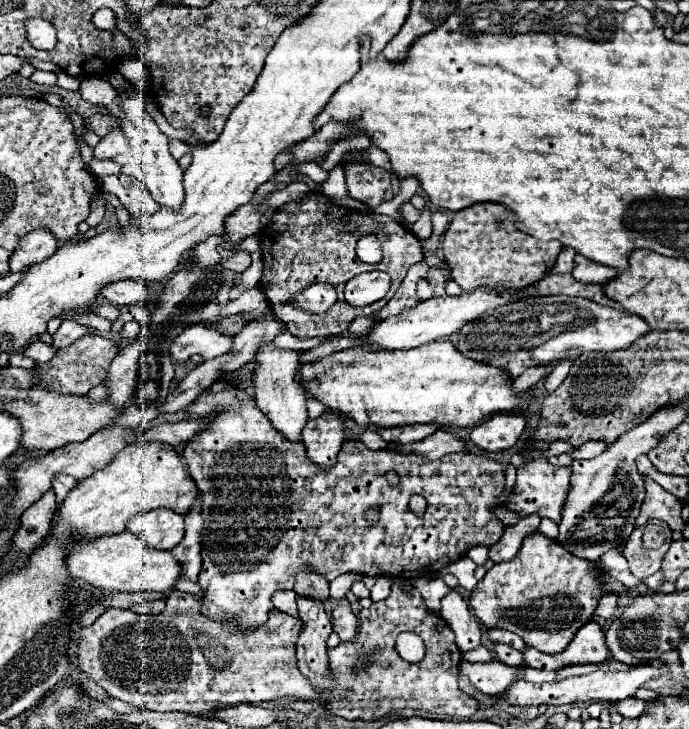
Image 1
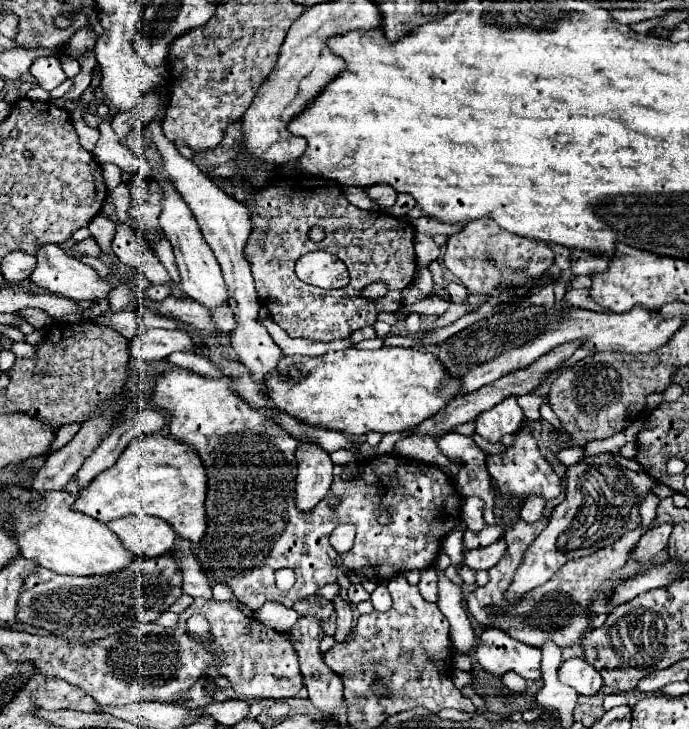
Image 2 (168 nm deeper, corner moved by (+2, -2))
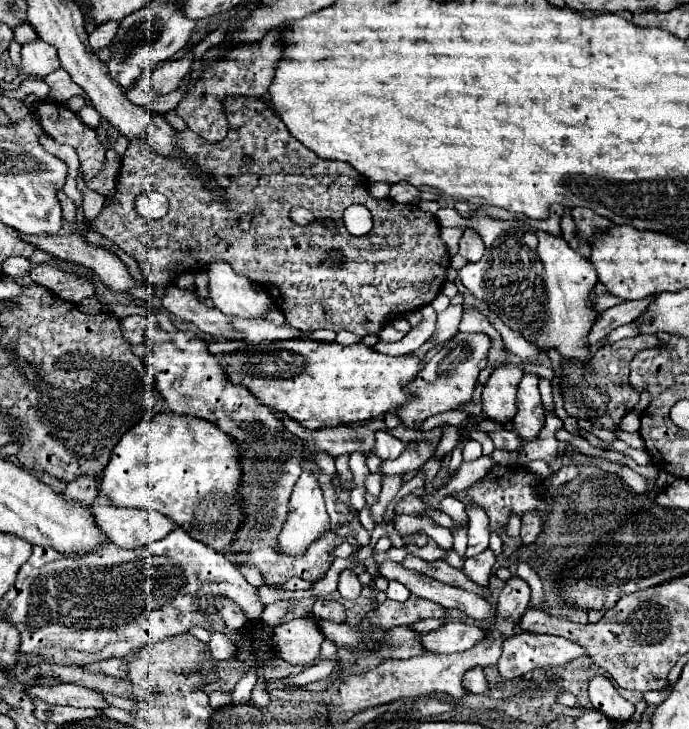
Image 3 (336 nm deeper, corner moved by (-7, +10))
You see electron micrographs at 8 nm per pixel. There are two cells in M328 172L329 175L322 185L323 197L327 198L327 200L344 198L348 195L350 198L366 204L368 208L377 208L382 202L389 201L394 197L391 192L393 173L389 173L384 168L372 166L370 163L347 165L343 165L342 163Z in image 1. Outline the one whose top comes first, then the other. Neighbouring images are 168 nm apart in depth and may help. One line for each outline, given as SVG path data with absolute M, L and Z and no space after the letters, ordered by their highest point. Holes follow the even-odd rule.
M343 163L328 171L329 175L323 182L323 197L327 200L344 198L348 195L345 183Z
M372 164L344 165L345 183L348 196L377 208L382 202L393 199L391 180L393 173Z

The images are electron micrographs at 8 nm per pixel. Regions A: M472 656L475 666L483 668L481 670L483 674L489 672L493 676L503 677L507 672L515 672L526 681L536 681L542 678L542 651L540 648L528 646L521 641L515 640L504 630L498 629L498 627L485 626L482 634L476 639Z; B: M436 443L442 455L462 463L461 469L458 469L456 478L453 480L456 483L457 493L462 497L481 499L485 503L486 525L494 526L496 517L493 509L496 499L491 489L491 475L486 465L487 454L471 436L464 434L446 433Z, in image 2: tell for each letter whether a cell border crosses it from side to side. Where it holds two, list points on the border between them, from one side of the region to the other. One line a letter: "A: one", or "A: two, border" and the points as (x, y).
A: one
B: one

